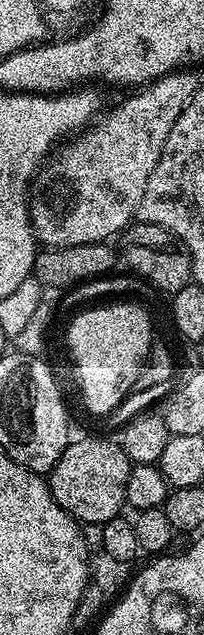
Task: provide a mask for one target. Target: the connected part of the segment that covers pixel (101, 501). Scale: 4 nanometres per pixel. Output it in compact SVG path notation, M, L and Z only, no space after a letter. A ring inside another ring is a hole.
M81 437L70 440L59 463L48 474L47 484L59 507L66 509L74 521L100 527L126 508L125 488L130 462L116 440ZM86 521L86 522L85 522Z

